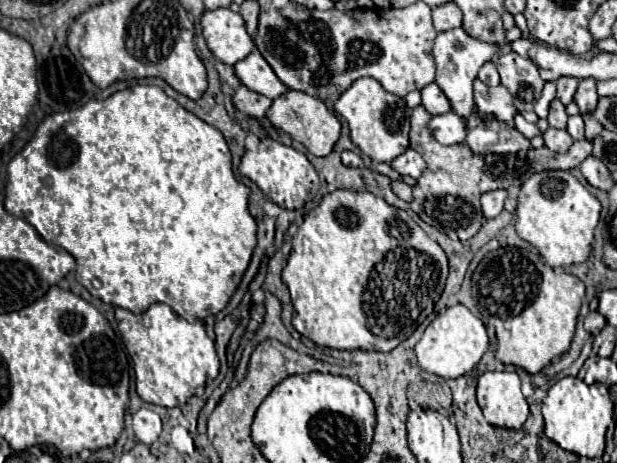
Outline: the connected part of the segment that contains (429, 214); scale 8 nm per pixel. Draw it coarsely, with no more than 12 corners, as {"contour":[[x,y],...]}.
{"contour":[[423,105],[411,149],[427,161],[411,209],[459,241],[483,223],[479,197],[529,175],[579,167],[593,145],[471,155],[441,145]]}

